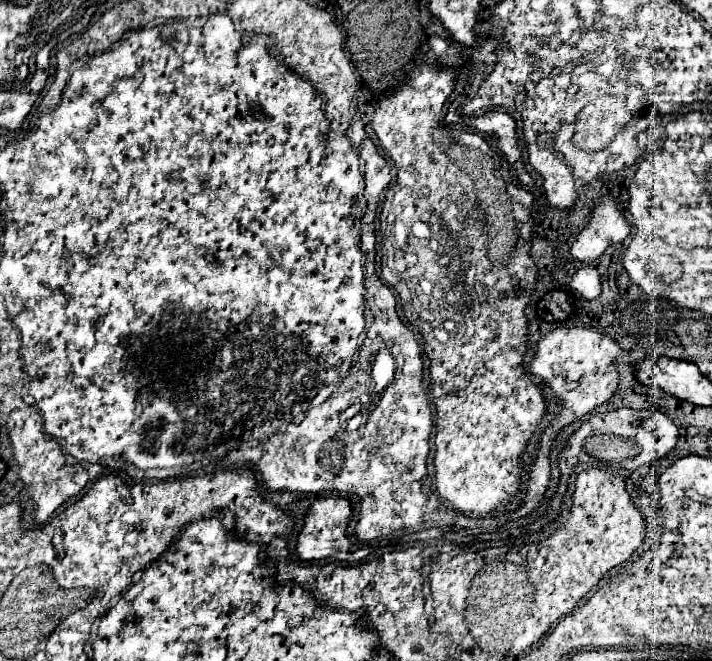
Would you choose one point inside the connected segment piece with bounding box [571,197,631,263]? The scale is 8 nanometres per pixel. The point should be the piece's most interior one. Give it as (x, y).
(607, 227)

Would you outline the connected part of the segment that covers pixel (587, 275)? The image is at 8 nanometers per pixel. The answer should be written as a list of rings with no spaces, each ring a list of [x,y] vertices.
[[[581,267],[569,283],[571,291],[581,299],[595,299],[601,293],[601,277],[595,267]]]

